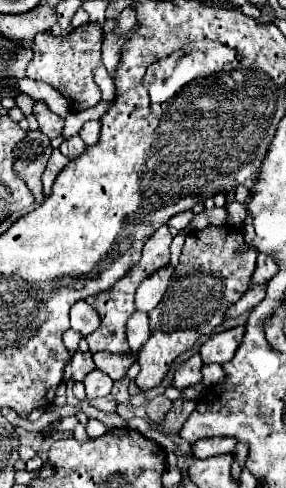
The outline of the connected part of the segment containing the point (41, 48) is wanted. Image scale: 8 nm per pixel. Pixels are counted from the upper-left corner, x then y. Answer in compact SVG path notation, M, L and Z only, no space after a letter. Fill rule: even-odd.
M92 22L72 30L66 36L52 36L50 32L40 32L32 42L34 58L26 68L26 76L30 80L40 80L54 86L68 100L70 110L92 108L102 98L102 92L96 86L92 76L94 68L100 64L102 40L104 40L102 28L98 28L98 24L92 24Z

